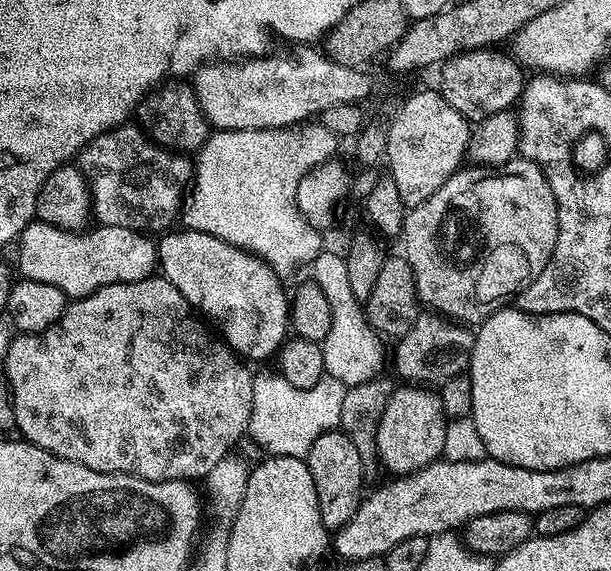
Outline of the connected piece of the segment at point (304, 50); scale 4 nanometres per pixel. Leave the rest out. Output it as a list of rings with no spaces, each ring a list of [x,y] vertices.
[[[300,44],[295,47],[296,58],[279,58],[269,53],[267,56],[248,56],[243,60],[228,60],[225,66],[204,64],[194,74],[196,99],[216,130],[274,130],[283,131],[297,124],[315,119],[324,109],[332,105],[359,103],[372,90],[372,82],[364,75],[363,69],[338,64],[325,56],[312,44]]]

